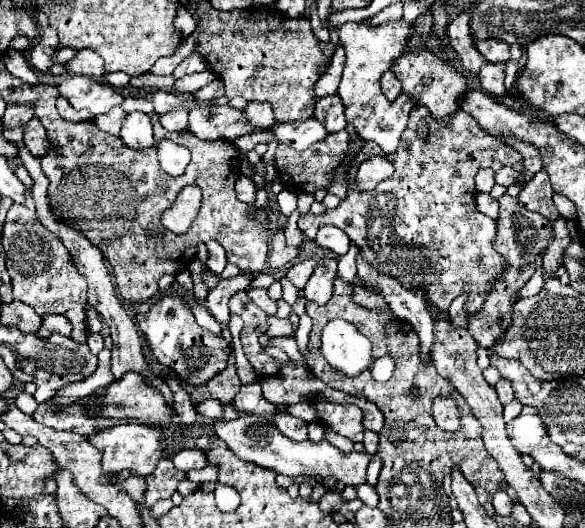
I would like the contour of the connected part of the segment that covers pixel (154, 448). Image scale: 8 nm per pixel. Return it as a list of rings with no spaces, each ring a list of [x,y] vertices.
[[[123,423],[119,427],[111,427],[105,431],[99,431],[97,435],[89,437],[89,441],[93,445],[97,445],[97,449],[103,451],[103,469],[105,471],[133,471],[137,475],[151,475],[159,463],[159,459],[165,455],[167,447],[165,447],[165,429],[161,425],[153,425],[153,423]]]

